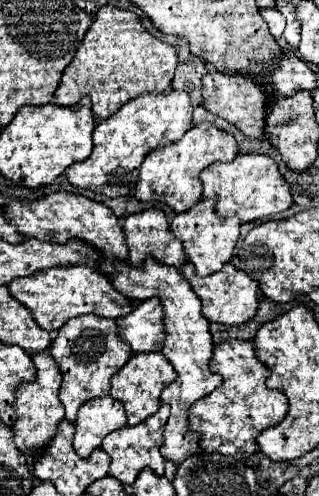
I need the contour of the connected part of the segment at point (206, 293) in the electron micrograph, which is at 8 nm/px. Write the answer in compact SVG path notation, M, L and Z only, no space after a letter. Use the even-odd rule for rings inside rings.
M184 263L180 273L188 279L190 287L200 297L202 315L208 321L220 323L220 325L242 325L256 315L256 311L258 311L258 283L254 279L250 279L244 271L236 269L232 263L226 263L218 273L212 273L208 277L198 277L192 263Z

